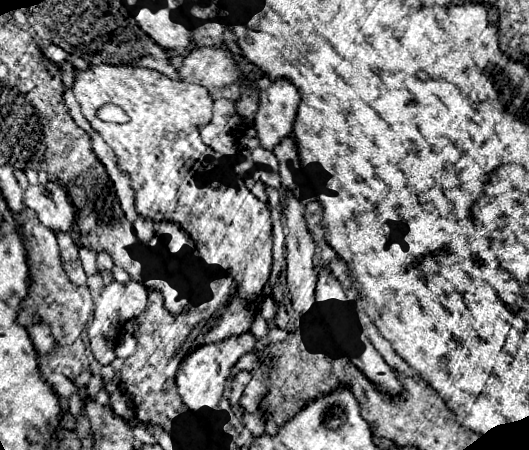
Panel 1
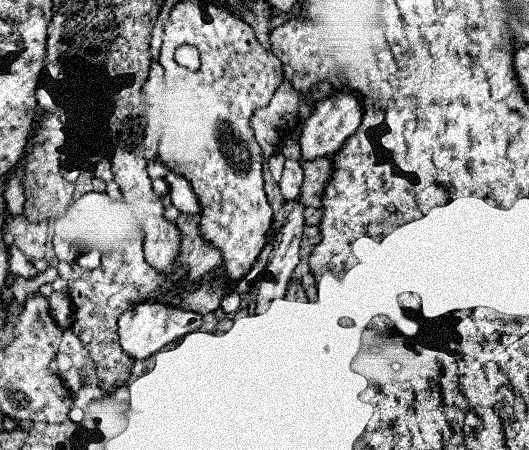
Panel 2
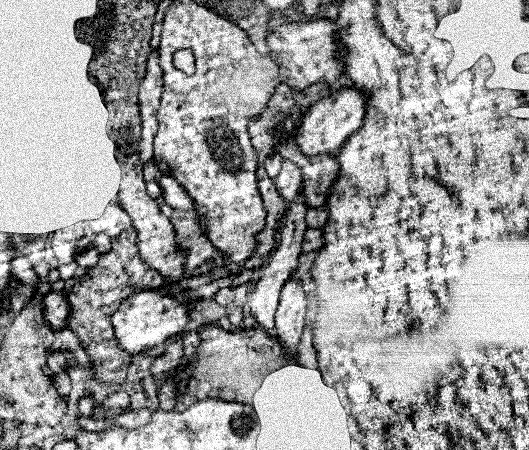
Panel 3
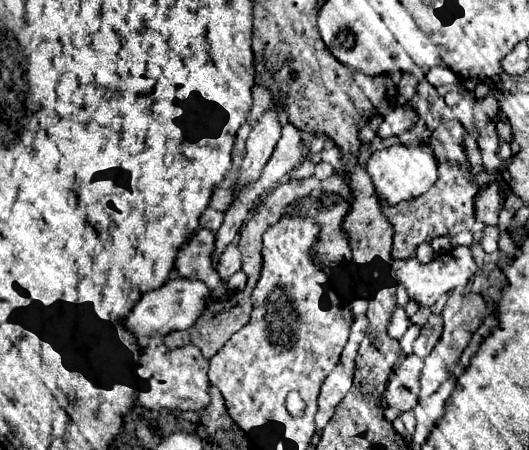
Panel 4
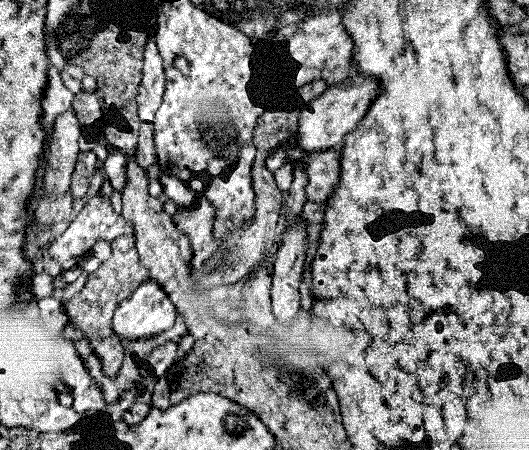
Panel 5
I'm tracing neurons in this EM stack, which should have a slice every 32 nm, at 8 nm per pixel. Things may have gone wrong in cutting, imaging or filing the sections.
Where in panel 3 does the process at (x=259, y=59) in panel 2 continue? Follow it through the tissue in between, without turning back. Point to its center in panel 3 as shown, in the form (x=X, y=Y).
(x=203, y=141)

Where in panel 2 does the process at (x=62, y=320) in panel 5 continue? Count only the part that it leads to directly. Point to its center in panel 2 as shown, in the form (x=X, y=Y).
(x=61, y=305)

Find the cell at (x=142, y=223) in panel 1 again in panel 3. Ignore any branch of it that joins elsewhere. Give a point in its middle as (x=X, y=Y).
(x=151, y=172)

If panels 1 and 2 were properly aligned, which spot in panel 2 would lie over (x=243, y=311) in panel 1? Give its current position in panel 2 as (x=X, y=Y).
(x=212, y=296)

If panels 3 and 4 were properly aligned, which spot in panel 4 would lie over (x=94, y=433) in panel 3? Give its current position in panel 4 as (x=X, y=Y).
(x=487, y=73)

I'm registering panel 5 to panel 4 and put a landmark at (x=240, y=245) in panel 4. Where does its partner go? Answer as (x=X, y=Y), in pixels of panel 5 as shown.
(x=278, y=196)

